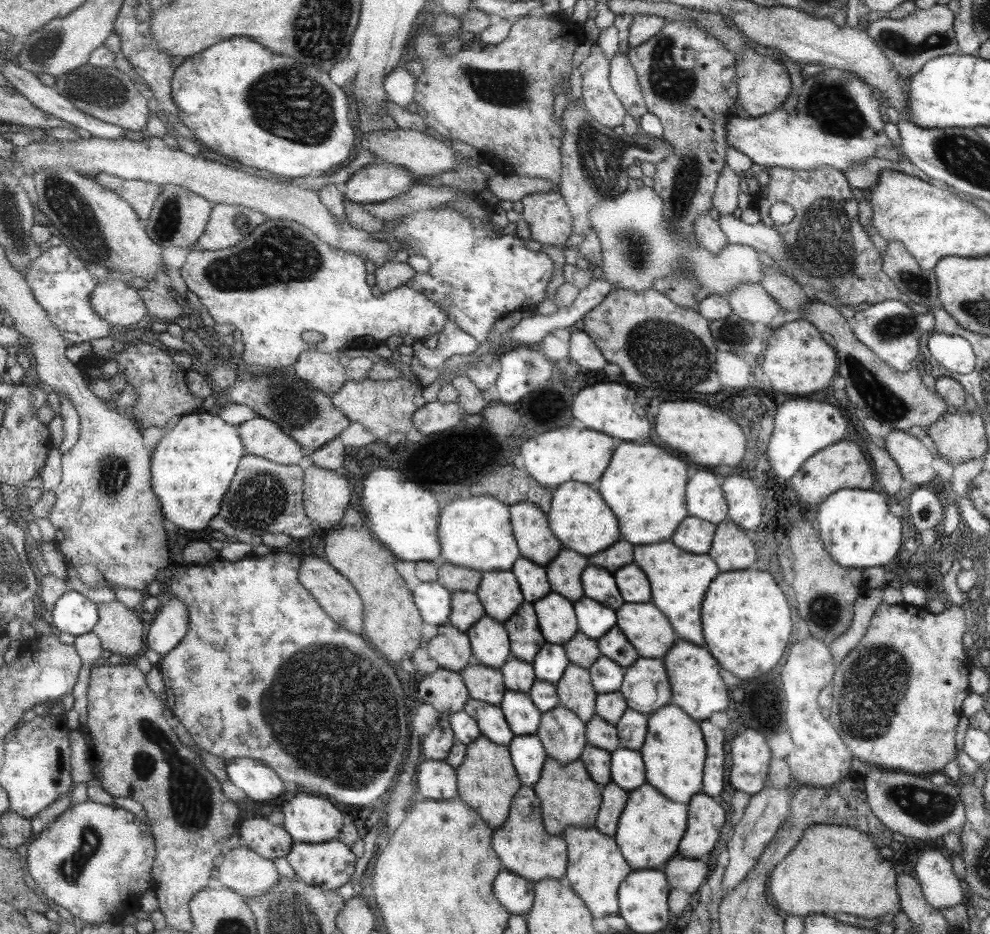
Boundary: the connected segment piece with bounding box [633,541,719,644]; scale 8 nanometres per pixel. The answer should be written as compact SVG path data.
M664 541L661 544L637 546L637 552L633 552L633 562L645 568L645 576L649 576L649 584L653 584L653 604L657 604L657 608L661 608L661 612L673 620L673 630L677 636L693 644L703 644L699 608L707 586L719 572L712 557L707 553L688 553L670 541Z

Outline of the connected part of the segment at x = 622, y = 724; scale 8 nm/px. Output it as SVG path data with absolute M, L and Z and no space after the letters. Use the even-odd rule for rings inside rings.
M625 710L624 714L614 724L619 747L638 751L644 743L648 715L636 710Z

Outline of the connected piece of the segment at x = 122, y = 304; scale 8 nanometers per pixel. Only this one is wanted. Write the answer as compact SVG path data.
M119 275L99 283L92 292L92 305L99 317L105 318L112 326L133 326L139 324L148 313L140 290L129 288Z

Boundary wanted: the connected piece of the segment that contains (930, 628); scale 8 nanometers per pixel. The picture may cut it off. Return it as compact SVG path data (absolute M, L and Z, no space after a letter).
M880 604L874 615L871 617L869 626L857 645L845 655L835 666L835 674L832 676L831 706L827 717L829 724L839 733L844 744L852 752L853 758L871 764L872 768L885 771L898 771L911 773L914 775L926 774L929 776L942 770L943 766L955 757L955 726L961 716L961 704L969 694L969 680L967 680L967 658L963 654L963 644L961 636L965 632L965 616L961 612L961 607L955 604L947 604L944 610L938 614L927 614L923 612L923 607L913 605L888 605Z

